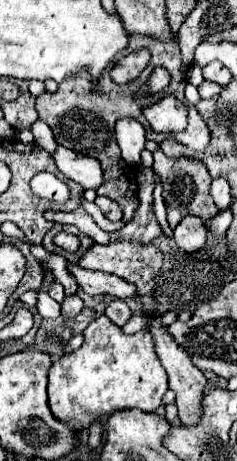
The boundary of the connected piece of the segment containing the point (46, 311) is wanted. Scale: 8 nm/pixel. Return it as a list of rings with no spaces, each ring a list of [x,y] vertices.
[[[40,262],[43,270],[45,271],[45,279],[41,284],[41,293],[38,296],[38,301],[36,304],[36,309],[39,315],[43,318],[57,318],[61,315],[60,304],[55,300],[51,299],[49,295],[47,295],[47,287],[49,287],[49,283],[51,281],[55,281],[55,277],[49,269],[47,269],[47,265],[45,263]]]

